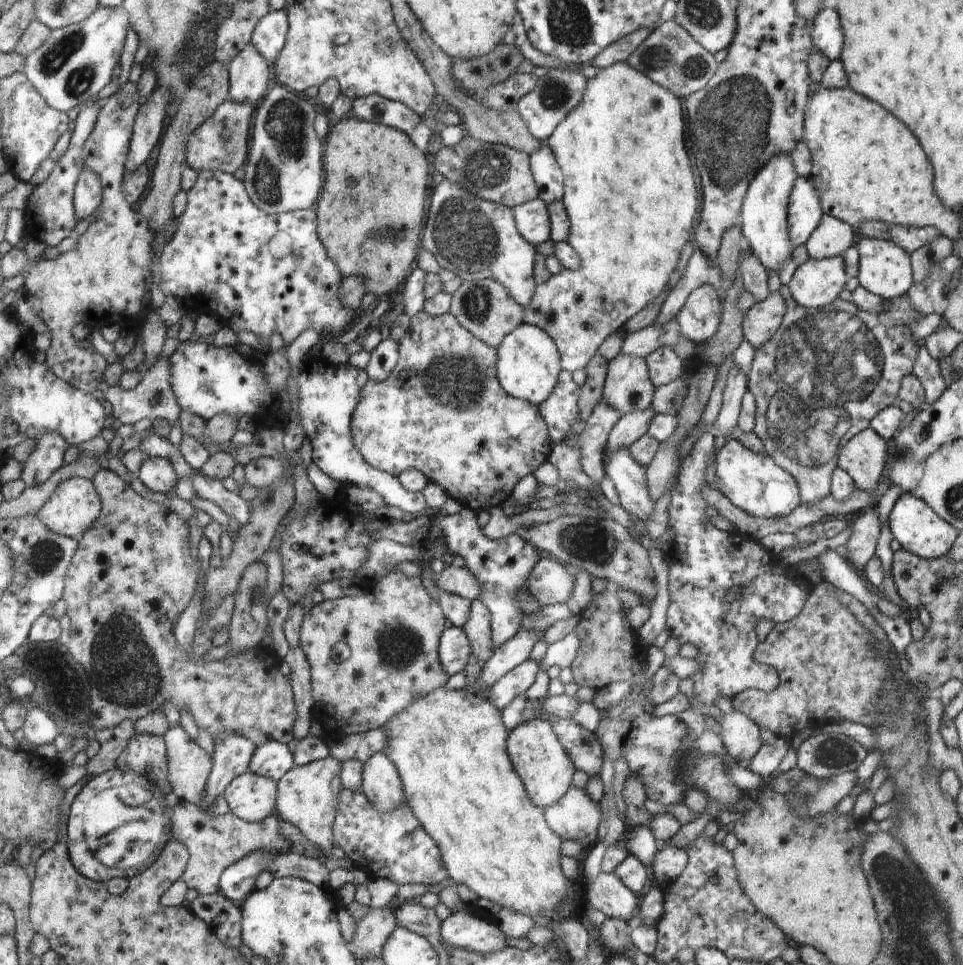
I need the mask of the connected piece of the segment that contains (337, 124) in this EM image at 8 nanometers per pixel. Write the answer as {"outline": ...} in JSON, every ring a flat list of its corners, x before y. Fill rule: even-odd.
{"outline":[[354,117,332,120,332,128,329,128,326,138,328,138,328,186,324,186,324,198,320,198,319,205,315,208,320,214,319,238,328,249,331,259,340,262,344,276,357,276,356,270,360,270,360,262,364,262,364,252,368,250,368,242,376,238,376,230,382,226,398,228,396,242,383,238,381,240,384,242,379,243,378,248,372,250,373,273,368,268,364,274,365,280,360,278,360,282,365,282,368,292,375,294,377,298,388,299,390,294,400,290,400,286,413,271,420,251,420,238,424,230,422,218,424,218,428,182,430,182,428,162,422,150,415,143,412,144,407,134,379,122,354,120],[360,180,362,180,362,220,360,220]]}

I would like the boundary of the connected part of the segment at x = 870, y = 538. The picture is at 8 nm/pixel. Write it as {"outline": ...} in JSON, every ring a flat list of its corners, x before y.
{"outline":[[877,508,868,509,852,523,852,536,845,544,850,563,859,573,863,573,864,566,876,552,876,542,880,536,880,520]]}

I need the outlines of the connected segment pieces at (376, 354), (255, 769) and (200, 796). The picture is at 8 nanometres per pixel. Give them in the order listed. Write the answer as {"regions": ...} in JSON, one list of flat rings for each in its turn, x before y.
{"regions":[[[383,338,378,346,371,352,366,367,366,374,372,382,384,382,398,362,398,343,389,338]],[[268,741,252,752,248,772,278,781,294,765,294,756,287,744]],[[178,725,171,728,164,737,168,747,169,756,169,779,172,782,174,792,183,802,189,802,202,806,206,792,208,792,208,782,212,776,214,759,208,750,204,750,192,736,186,732,184,726]]]}

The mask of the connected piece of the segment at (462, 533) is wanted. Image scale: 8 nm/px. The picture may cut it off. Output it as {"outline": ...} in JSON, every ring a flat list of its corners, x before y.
{"outline":[[461,508,459,512,444,516,436,514,427,518,427,527,438,530,443,534,446,551,450,554,458,554,464,559,464,568,470,570,470,574,476,578,480,586,478,600,488,608,491,618,492,646,494,649,502,646,516,636,524,612,516,602,516,594,522,586,527,587,528,578,532,570,542,558,540,549,532,542,526,542,518,533,509,534,499,539,489,539,482,532,478,523,477,514,468,508]]}

